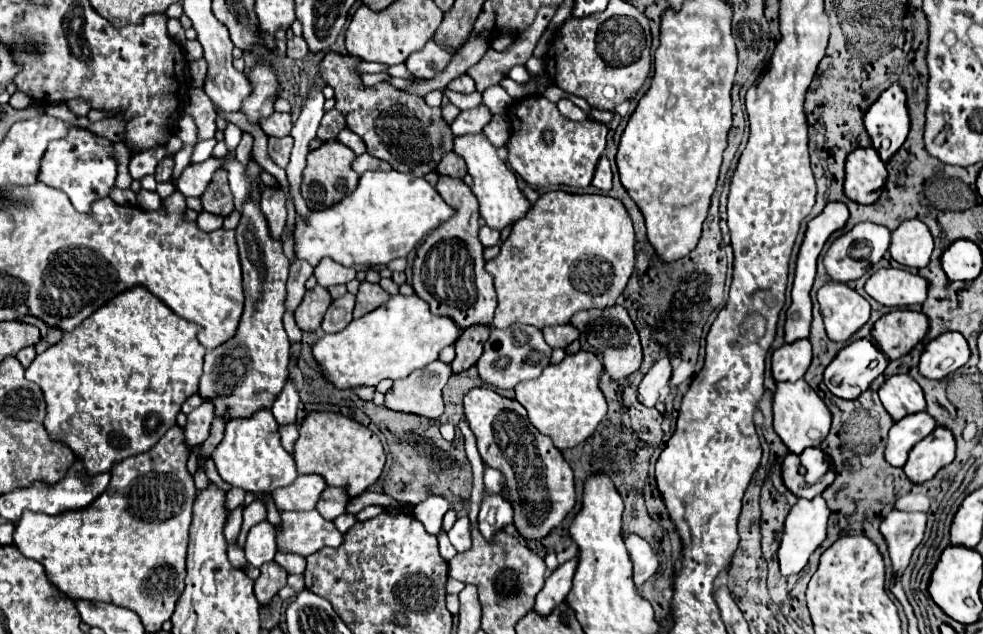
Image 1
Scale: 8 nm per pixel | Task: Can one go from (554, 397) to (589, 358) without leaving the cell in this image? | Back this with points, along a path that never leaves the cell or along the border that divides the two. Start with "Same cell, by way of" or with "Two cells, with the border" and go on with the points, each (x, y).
Same cell, by way of (577, 382)

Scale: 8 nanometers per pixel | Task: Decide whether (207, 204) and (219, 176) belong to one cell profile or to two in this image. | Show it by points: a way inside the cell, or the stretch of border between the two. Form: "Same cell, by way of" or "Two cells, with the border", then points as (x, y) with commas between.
Same cell, by way of (212, 190)

